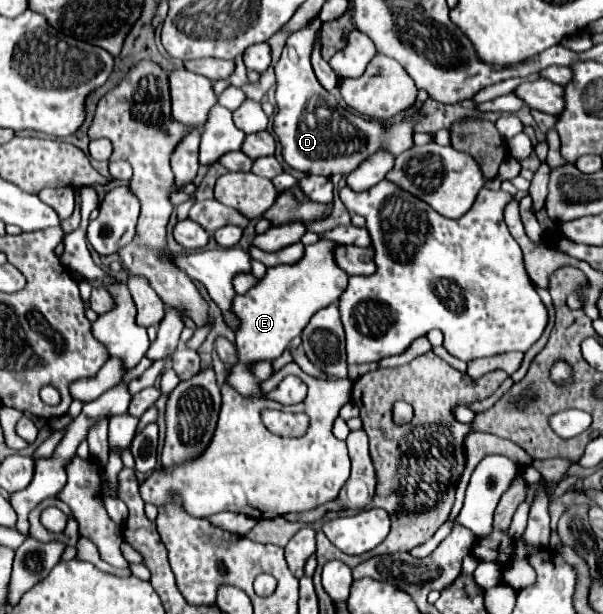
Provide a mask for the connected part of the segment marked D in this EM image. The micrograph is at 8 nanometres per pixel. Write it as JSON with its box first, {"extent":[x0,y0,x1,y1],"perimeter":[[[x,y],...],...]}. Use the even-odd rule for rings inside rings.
{"extent":[273,18,413,176],"perimeter":[[[315,18],[305,30],[299,30],[287,38],[285,50],[275,64],[277,76],[277,112],[273,116],[273,132],[281,142],[283,160],[299,172],[317,174],[317,176],[335,176],[335,174],[351,174],[361,162],[377,154],[379,150],[397,156],[413,146],[411,122],[395,122],[383,124],[381,120],[367,120],[359,114],[341,108],[341,104],[331,96],[315,78],[309,56],[313,48],[313,40],[317,30],[321,28],[321,20]]]}

